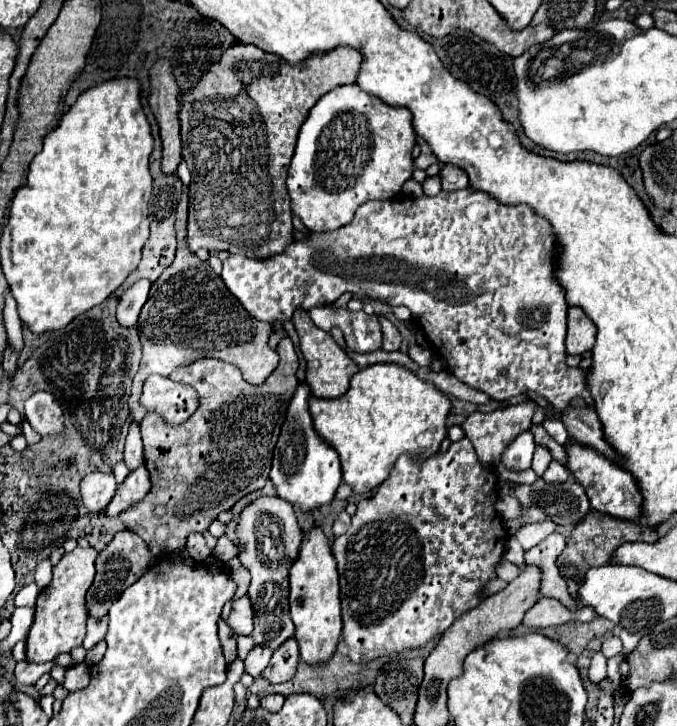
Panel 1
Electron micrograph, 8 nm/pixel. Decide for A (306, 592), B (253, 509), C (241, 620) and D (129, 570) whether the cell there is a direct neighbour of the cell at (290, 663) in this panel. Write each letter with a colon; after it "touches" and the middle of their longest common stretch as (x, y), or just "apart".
A: touches (298, 648)
B: touches (283, 643)
C: apart
D: apart

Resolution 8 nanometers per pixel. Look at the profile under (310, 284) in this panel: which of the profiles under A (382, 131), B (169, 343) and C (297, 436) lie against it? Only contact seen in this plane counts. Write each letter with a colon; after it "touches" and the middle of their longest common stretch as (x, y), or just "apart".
A: touches (354, 214)
B: touches (242, 304)
C: apart

